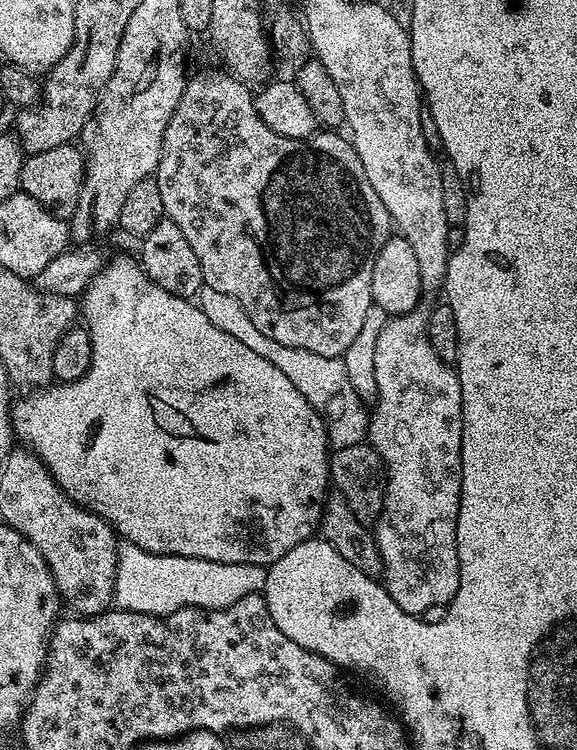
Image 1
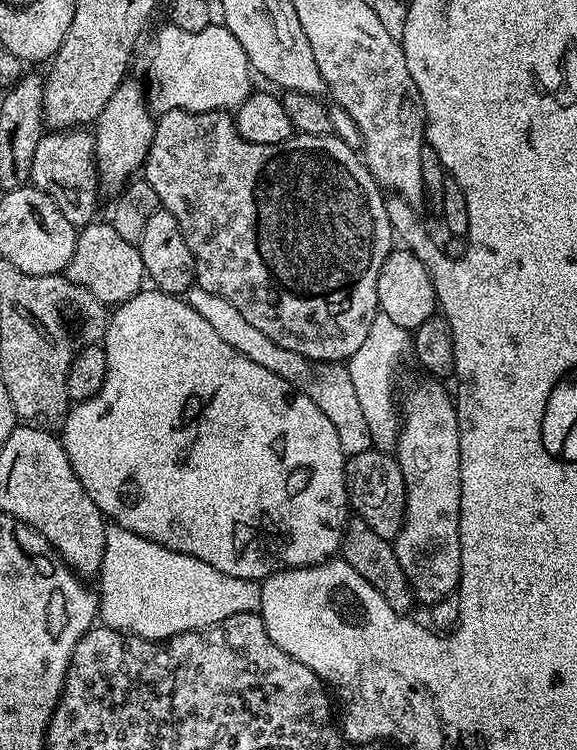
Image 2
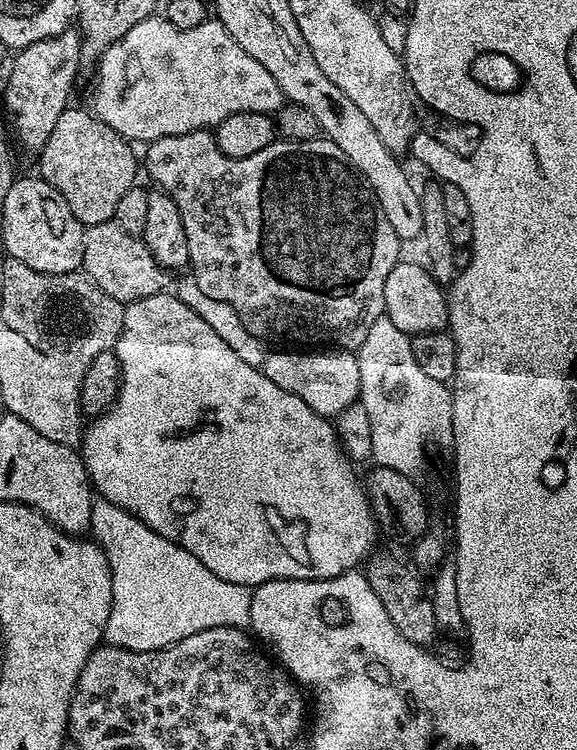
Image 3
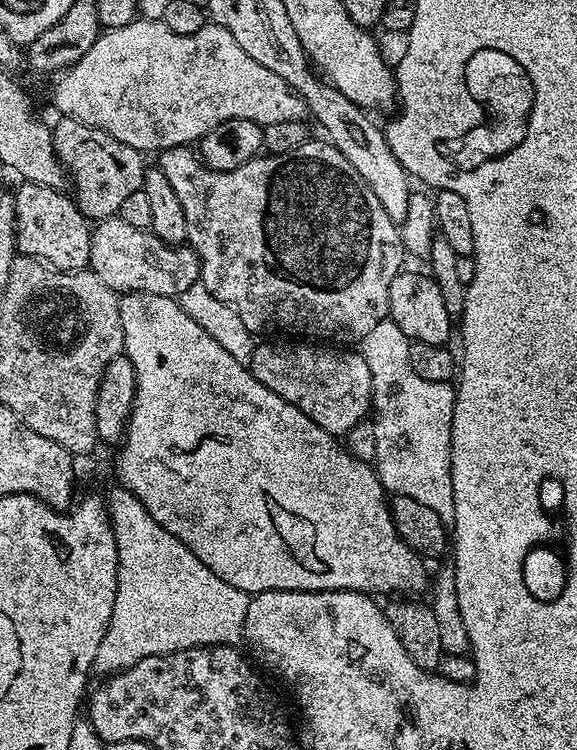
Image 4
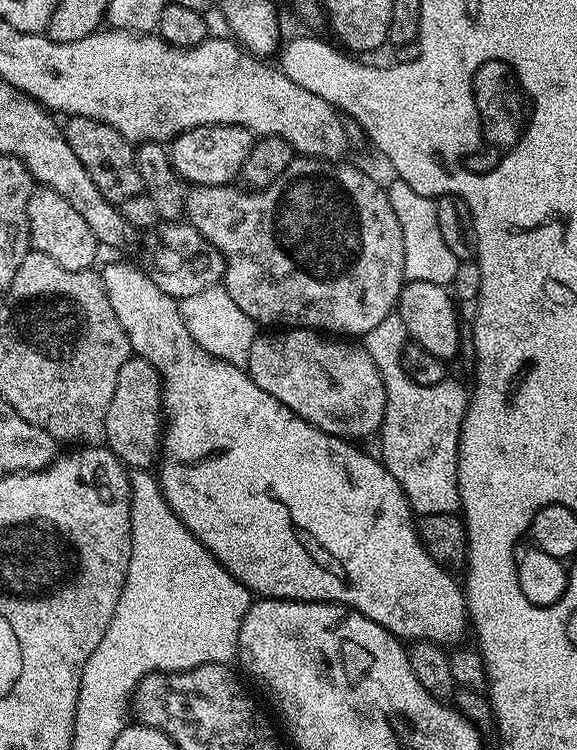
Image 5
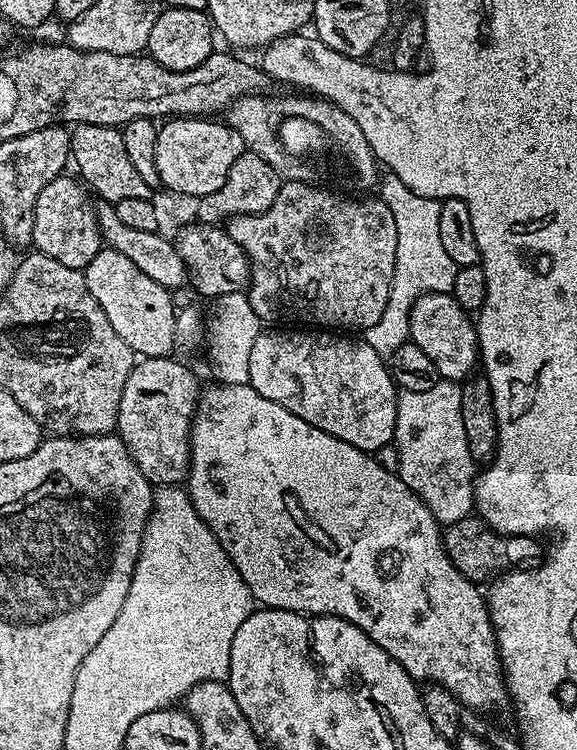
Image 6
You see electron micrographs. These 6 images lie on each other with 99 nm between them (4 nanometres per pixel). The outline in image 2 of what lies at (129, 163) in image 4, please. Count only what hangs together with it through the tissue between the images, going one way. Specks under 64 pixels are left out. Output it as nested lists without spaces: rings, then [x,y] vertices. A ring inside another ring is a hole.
[[[52,130],[41,136],[34,149],[30,184],[54,198],[54,206],[66,214],[66,222],[77,226],[93,223],[102,193],[100,171],[96,168],[95,135],[88,130]]]

